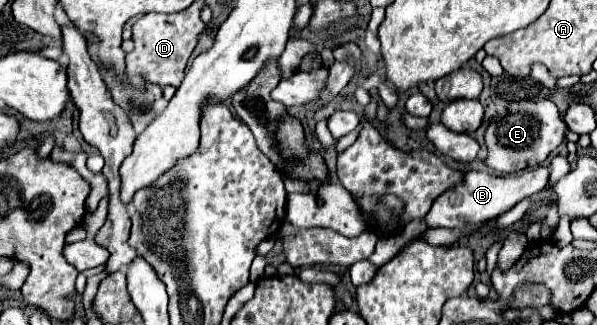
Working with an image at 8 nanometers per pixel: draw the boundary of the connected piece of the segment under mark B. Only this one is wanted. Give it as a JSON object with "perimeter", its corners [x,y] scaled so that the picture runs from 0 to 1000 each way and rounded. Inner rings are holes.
{"perimeter":[[[903,511],[899,523],[879,529],[873,542],[826,542],[799,523],[779,529],[772,560],[765,560],[759,578],[732,603],[719,658],[712,665],[712,683],[719,702],[779,702],[786,689],[822,683],[832,665],[856,646],[876,609],[889,609],[903,597],[916,572],[916,554],[920,554],[920,523],[913,511]]]}

